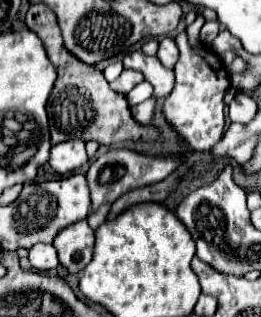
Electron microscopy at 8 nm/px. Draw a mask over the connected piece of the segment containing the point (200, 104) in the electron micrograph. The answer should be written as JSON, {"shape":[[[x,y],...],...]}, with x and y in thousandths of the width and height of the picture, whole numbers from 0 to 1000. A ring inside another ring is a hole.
{"shape":[[[709,98],[670,117],[670,136],[686,148],[686,192],[663,218],[670,274],[625,325],[632,369],[686,413],[686,426],[724,445],[739,470],[808,470],[847,438],[847,413],[862,394],[854,293],[877,281],[877,230],[854,211],[847,186],[816,161],[801,161],[801,148],[732,155]],[[747,161],[778,161],[778,167],[747,167]]]}

